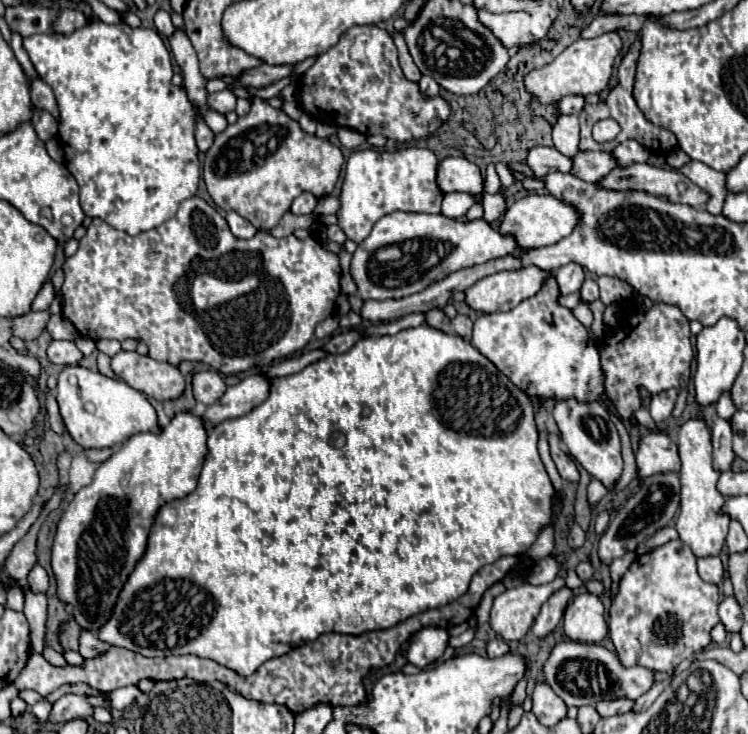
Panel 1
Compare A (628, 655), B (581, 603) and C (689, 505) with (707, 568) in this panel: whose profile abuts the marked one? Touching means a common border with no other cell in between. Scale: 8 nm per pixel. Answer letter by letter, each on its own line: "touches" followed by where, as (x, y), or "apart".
A: touches (701, 577)
B: apart
C: touches (707, 555)

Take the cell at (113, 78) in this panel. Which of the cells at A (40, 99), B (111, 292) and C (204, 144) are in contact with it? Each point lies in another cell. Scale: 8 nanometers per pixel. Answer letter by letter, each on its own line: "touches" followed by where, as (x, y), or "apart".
A: touches (54, 97)
B: touches (144, 230)
C: touches (194, 135)

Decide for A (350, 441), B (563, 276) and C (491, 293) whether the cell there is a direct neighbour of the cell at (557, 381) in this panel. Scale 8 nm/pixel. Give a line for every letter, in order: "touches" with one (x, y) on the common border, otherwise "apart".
A: touches (499, 370)
B: touches (557, 286)
C: touches (521, 301)

